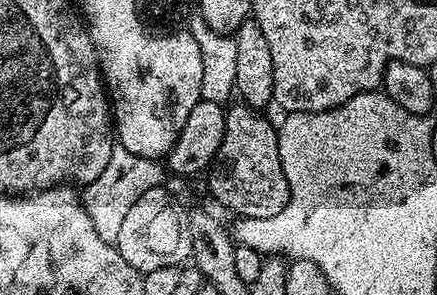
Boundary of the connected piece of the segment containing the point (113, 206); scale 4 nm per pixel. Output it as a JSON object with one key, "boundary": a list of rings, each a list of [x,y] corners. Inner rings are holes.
{"boundary":[[[113,145],[110,161],[106,163],[106,168],[102,168],[98,180],[87,183],[83,187],[84,194],[82,190],[84,207],[98,236],[114,244],[118,240],[118,232],[122,229],[126,216],[130,213],[130,207],[138,201],[142,192],[150,192],[150,188],[155,186],[164,186],[164,174],[166,175],[165,167],[157,159],[134,156],[134,152],[126,152],[124,146]]]}

